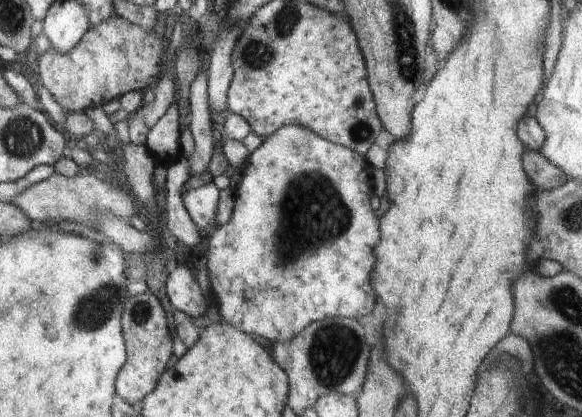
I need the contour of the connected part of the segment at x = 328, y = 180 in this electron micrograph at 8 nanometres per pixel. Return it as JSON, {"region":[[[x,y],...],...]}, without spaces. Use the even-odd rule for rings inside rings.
{"region":[[[282,126],[274,134],[262,141],[262,144],[249,154],[249,160],[243,167],[242,180],[239,188],[235,189],[236,204],[232,210],[230,220],[219,227],[211,229],[208,235],[208,278],[212,287],[212,297],[218,301],[218,308],[223,322],[246,332],[254,334],[257,339],[274,342],[286,342],[298,336],[302,329],[311,322],[332,318],[332,316],[348,316],[348,318],[364,318],[370,314],[370,302],[372,308],[376,304],[376,294],[372,288],[372,300],[370,300],[370,280],[368,272],[372,274],[374,268],[374,248],[380,240],[380,230],[378,230],[378,218],[374,216],[374,210],[370,206],[370,196],[373,196],[372,189],[372,166],[366,160],[365,155],[358,154],[350,148],[330,142],[325,138],[320,138],[312,130],[304,126]]]}

